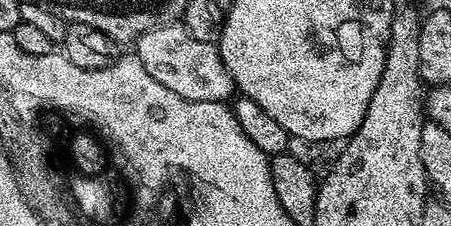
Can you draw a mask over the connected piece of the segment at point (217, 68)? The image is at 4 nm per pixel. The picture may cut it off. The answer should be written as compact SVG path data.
M183 24L162 25L145 32L133 46L134 53L145 64L145 72L153 76L169 92L185 96L185 100L194 102L227 102L233 94L231 74L225 68L223 57L216 43L202 42L191 37Z

